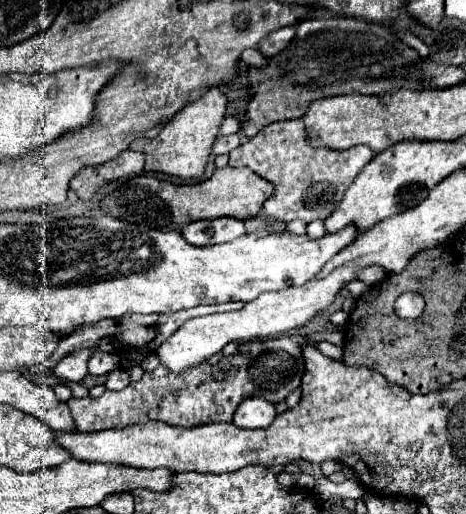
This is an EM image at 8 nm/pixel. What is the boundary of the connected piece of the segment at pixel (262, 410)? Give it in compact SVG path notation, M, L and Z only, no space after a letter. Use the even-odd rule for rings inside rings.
M245 399L235 415L233 415L233 423L237 427L243 427L243 429L257 429L257 427L267 427L269 423L273 423L275 419L275 407L273 403L267 403L265 399Z

